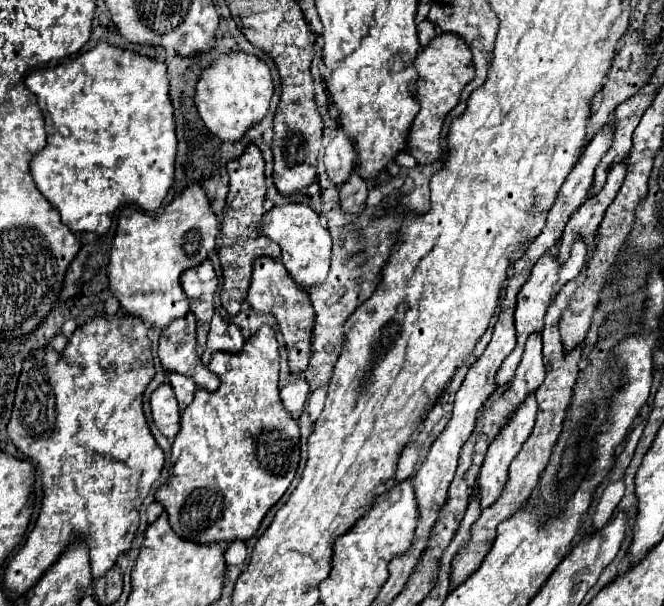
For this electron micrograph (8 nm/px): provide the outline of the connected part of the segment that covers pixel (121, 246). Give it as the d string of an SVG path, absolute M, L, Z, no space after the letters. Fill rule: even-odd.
M188 184L158 216L144 214L136 206L124 206L118 216L118 230L110 252L110 264L108 264L108 278L110 278L110 292L120 300L120 308L126 314L138 316L144 320L148 328L158 326L164 328L172 320L182 318L190 306L188 298L180 286L180 274L186 268L198 266L208 258L208 252L216 246L216 236L220 230L220 222L216 214L212 212L210 200L200 184Z

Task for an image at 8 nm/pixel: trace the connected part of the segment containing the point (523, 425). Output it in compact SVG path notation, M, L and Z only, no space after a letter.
M528 396L524 400L524 404L512 414L512 418L508 418L508 424L504 426L504 430L500 430L500 434L496 436L496 440L490 444L480 478L478 478L478 492L480 492L480 506L488 508L492 502L496 502L496 498L500 498L502 490L504 490L504 482L508 480L508 466L512 462L512 458L516 458L516 454L520 452L520 446L526 442L526 438L532 434L534 430L534 420L536 420L536 398Z

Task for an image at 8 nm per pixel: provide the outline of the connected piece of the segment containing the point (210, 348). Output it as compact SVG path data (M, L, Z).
M218 312L214 314L210 322L210 332L208 332L208 344L202 354L204 366L210 364L210 356L214 352L240 352L244 346L244 336L236 324L226 322Z

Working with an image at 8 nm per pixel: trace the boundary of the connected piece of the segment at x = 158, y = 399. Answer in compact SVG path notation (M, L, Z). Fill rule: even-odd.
M168 382L152 392L150 406L152 406L152 416L154 416L158 430L164 436L174 438L180 430L180 408L176 402L174 390Z

